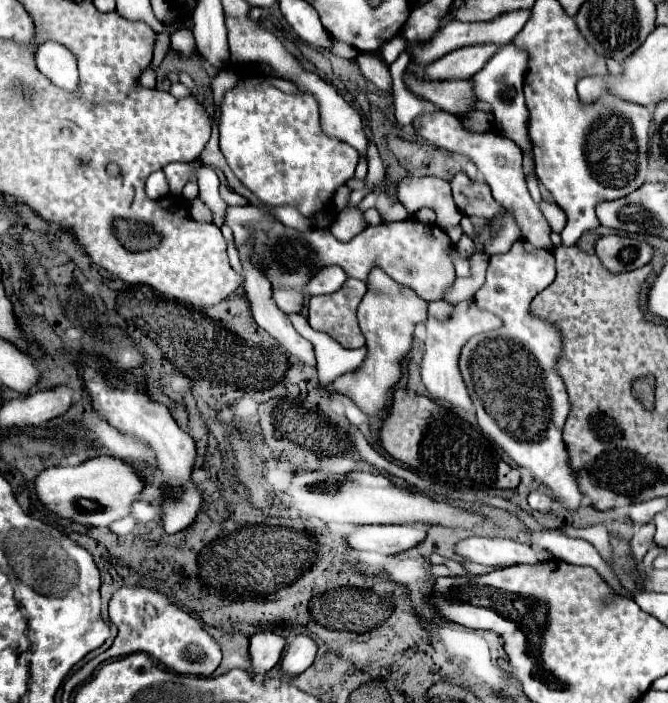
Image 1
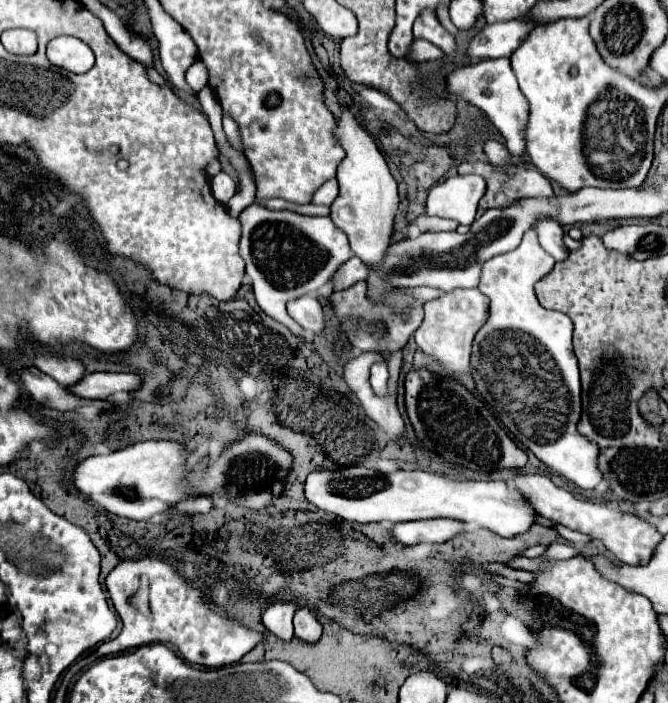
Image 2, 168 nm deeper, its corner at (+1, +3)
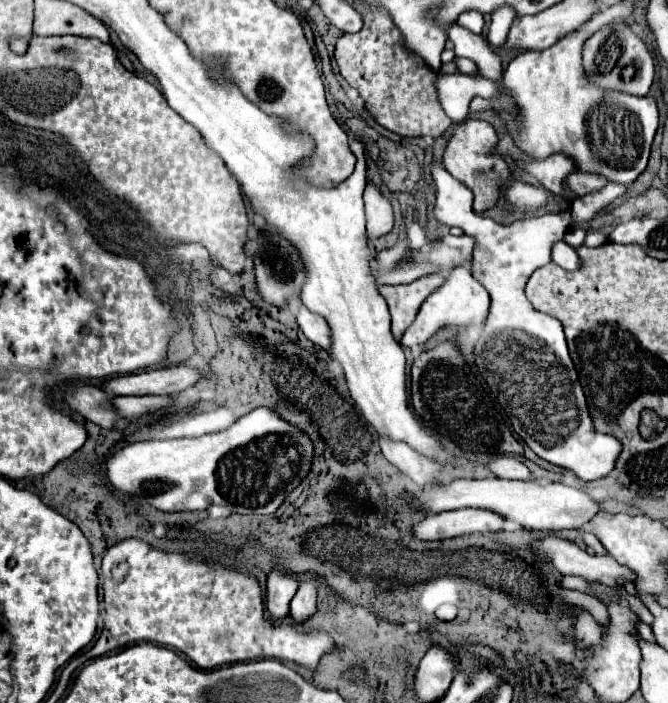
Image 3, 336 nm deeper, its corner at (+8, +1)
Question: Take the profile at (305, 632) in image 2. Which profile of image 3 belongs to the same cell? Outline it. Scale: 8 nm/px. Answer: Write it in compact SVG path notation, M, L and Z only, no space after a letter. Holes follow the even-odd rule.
M302 582L290 604L290 616L296 624L306 622L316 614L316 582Z

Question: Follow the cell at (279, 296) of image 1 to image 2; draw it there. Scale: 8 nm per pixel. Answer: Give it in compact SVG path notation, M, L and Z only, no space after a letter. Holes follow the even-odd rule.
M303 296L299 300L293 300L287 304L289 316L307 332L319 334L325 330L325 322L327 322L327 314L325 308L321 306L321 302L313 296Z

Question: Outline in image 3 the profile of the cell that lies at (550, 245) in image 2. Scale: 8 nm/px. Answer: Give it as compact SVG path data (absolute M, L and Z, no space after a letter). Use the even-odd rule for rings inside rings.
M556 242L552 246L552 262L562 266L564 270L574 270L574 268L578 268L578 254L566 242Z

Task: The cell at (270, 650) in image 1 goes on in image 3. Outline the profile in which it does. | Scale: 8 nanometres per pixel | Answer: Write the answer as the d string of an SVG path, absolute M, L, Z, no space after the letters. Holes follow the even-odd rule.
M272 572L266 582L266 608L272 620L284 620L290 612L290 600L298 590L298 582L280 572Z

